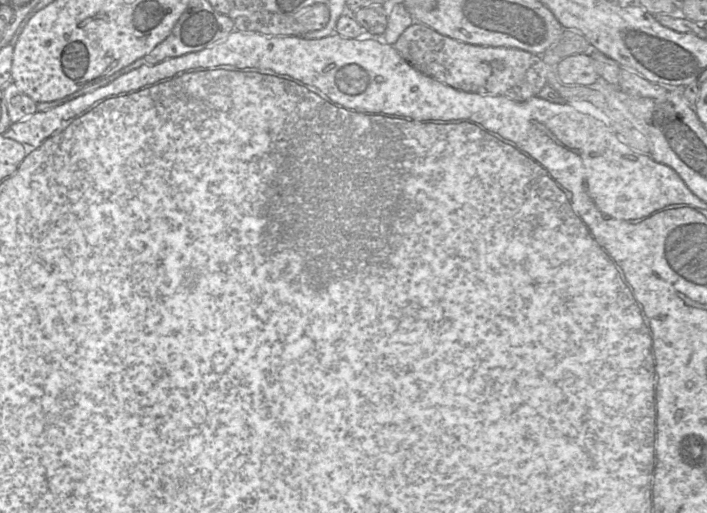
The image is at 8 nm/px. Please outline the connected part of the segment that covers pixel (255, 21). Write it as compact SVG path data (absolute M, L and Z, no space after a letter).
M318 3L294 14L276 14L267 11L234 14L234 29L265 36L302 36L307 32L323 29L329 19L328 5Z

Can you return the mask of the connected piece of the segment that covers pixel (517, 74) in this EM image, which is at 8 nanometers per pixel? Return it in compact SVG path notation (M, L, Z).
M412 24L392 46L422 74L464 92L525 102L538 97L547 85L546 65L539 55L516 48L464 43L441 35L424 24Z

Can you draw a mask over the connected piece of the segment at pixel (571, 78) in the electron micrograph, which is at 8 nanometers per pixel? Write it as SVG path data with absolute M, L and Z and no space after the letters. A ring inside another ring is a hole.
M572 55L558 66L558 75L566 86L593 86L600 80L591 55Z

